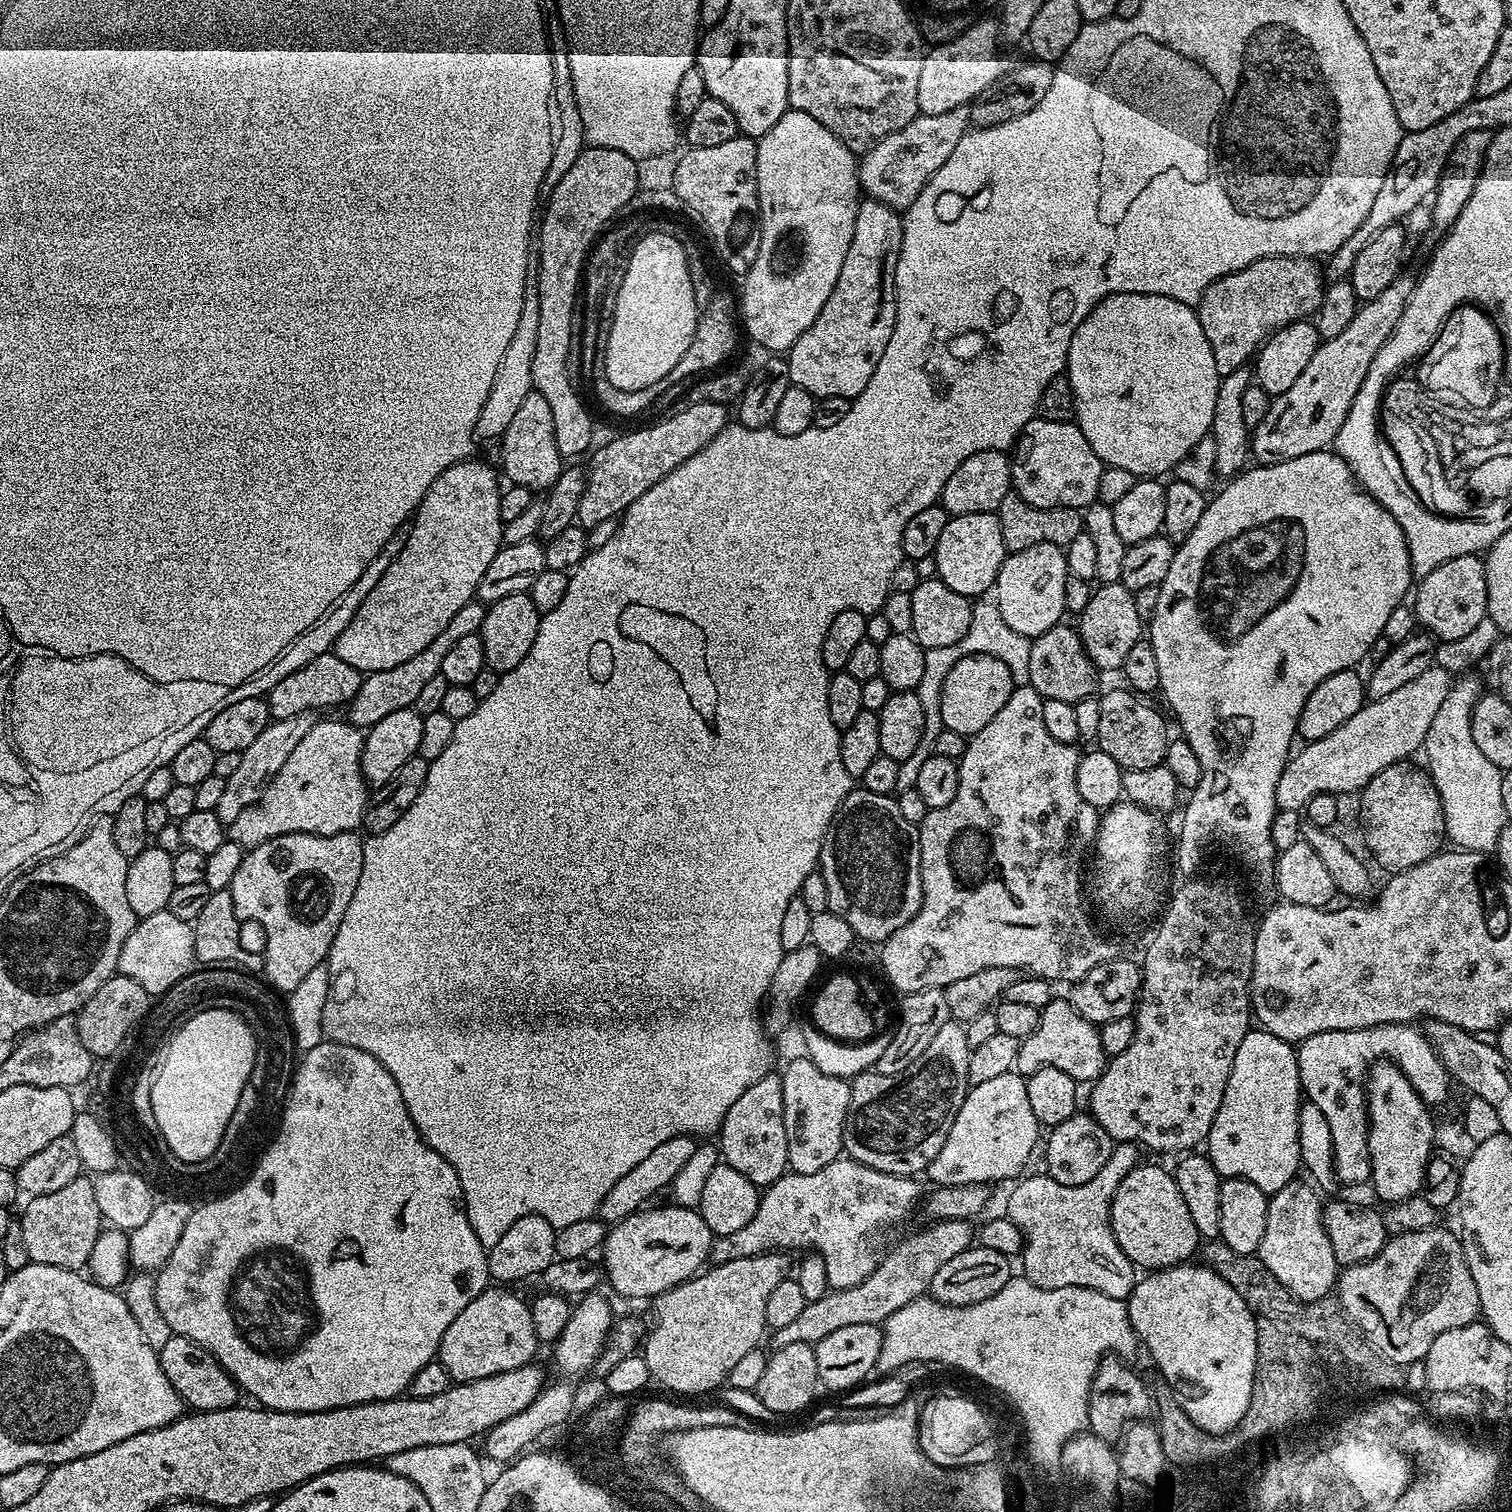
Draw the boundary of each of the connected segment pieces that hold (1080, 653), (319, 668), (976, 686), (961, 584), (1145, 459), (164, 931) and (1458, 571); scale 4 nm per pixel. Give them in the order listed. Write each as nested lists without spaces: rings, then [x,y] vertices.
[[[1067,623],[1054,625],[1046,634],[1032,640],[1029,664],[1029,685],[1045,700],[1070,702],[1079,705],[1096,688],[1098,669],[1086,654],[1084,643],[1075,627],[1067,628]]]
[[[335,651],[322,654],[314,658],[314,662],[302,666],[302,670],[294,670],[294,674],[282,678],[278,686],[268,691],[266,701],[271,719],[294,718],[294,714],[303,712],[319,713],[320,708],[336,708],[339,704],[340,707],[347,706],[354,694],[358,694],[361,679],[362,673],[354,670],[354,666],[349,666],[347,662],[342,662]]]
[[[966,656],[956,662],[946,676],[941,692],[942,722],[950,732],[971,738],[1006,706],[1006,698],[1010,698],[1014,685],[1011,670],[1005,662],[995,656]]]
[[[996,512],[953,516],[948,519],[946,530],[942,530],[938,538],[936,575],[946,586],[950,586],[950,590],[969,598],[980,598],[987,588],[989,591],[995,585],[1005,555],[1002,526]]]
[[[1115,292],[1105,300],[1100,300],[1094,306],[1094,310],[1074,330],[1070,338],[1070,350],[1066,375],[1076,403],[1076,415],[1074,422],[1086,434],[1086,442],[1094,446],[1094,454],[1104,461],[1109,468],[1118,470],[1130,470],[1138,478],[1160,478],[1163,472],[1171,473],[1182,458],[1188,456],[1188,452],[1203,436],[1209,435],[1212,430],[1214,418],[1214,398],[1218,398],[1218,386],[1220,375],[1214,366],[1214,350],[1210,350],[1210,342],[1206,342],[1206,333],[1202,331],[1202,322],[1198,318],[1195,307],[1183,304],[1169,296],[1162,294],[1138,294],[1137,292]]]
[[[165,910],[137,919],[135,928],[132,929],[122,946],[122,954],[118,958],[118,972],[126,978],[134,978],[134,982],[138,982],[138,986],[142,986],[142,990],[146,990],[149,997],[159,998],[166,990],[170,990],[170,986],[174,986],[193,971],[195,958],[192,924],[182,922],[182,918],[174,918],[174,914]]]
[[[1479,555],[1459,556],[1450,558],[1450,562],[1442,562],[1415,585],[1414,596],[1415,592],[1416,623],[1440,642],[1466,638],[1466,634],[1470,634],[1470,630],[1481,624],[1488,614],[1486,570]]]

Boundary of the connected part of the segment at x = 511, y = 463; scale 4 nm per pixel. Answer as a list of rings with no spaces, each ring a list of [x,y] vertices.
[[[535,391],[526,394],[510,426],[506,427],[504,435],[499,438],[498,445],[504,472],[513,485],[531,490],[547,490],[560,477],[562,457],[555,441],[553,411],[542,394]]]

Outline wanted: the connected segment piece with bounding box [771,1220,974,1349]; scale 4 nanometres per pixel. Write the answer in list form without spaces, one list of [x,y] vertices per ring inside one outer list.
[[[937,1220],[929,1225],[929,1228],[906,1237],[885,1257],[883,1255],[876,1268],[858,1286],[835,1289],[820,1299],[809,1301],[801,1317],[771,1333],[771,1347],[778,1349],[798,1341],[815,1344],[843,1326],[881,1325],[890,1314],[902,1310],[902,1306],[921,1299],[931,1289],[934,1274],[938,1274],[950,1258],[962,1254],[974,1244],[974,1228],[968,1220]]]

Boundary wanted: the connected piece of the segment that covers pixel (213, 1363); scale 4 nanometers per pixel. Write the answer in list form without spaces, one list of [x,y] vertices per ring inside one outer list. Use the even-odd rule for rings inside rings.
[[[175,1334],[169,1337],[169,1340],[158,1348],[160,1365],[166,1378],[170,1378],[170,1386],[174,1386],[185,1405],[196,1412],[217,1412],[223,1408],[237,1407],[239,1400],[236,1399],[242,1396],[241,1389],[228,1371],[216,1361],[215,1356],[190,1338]]]

